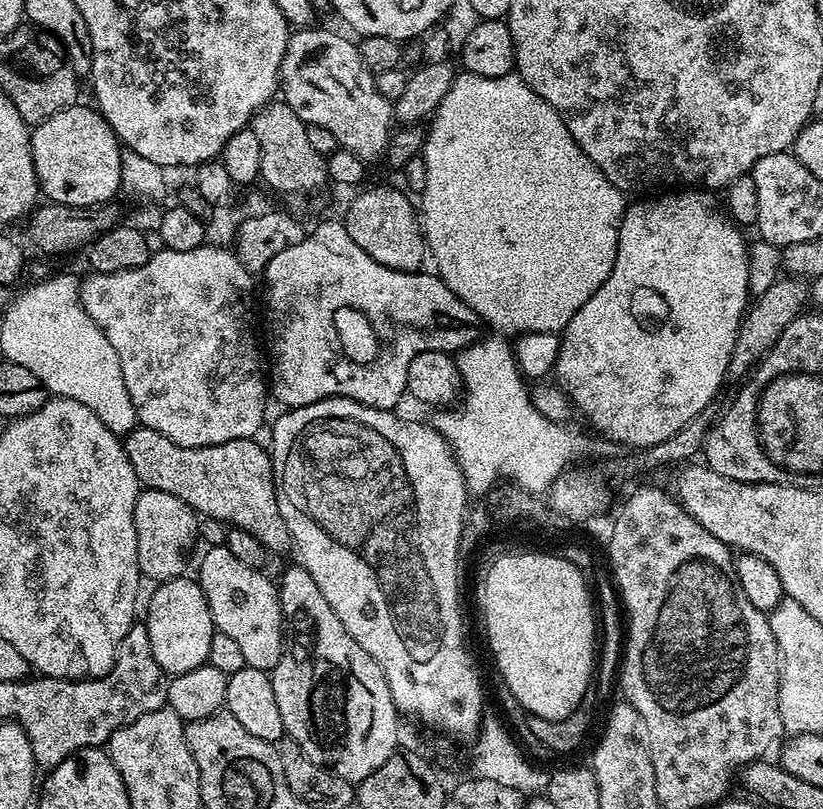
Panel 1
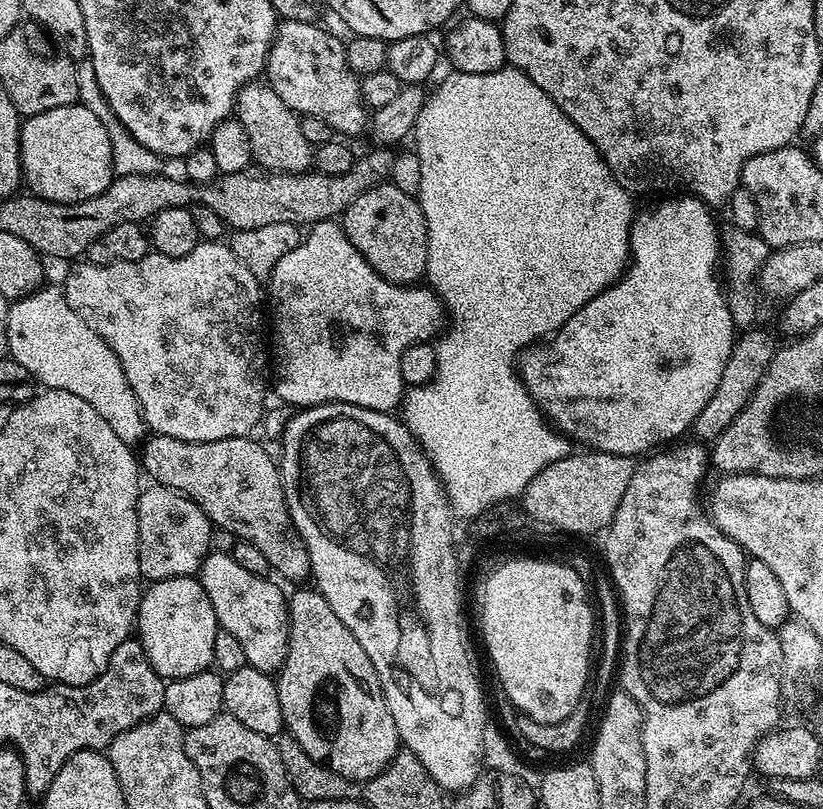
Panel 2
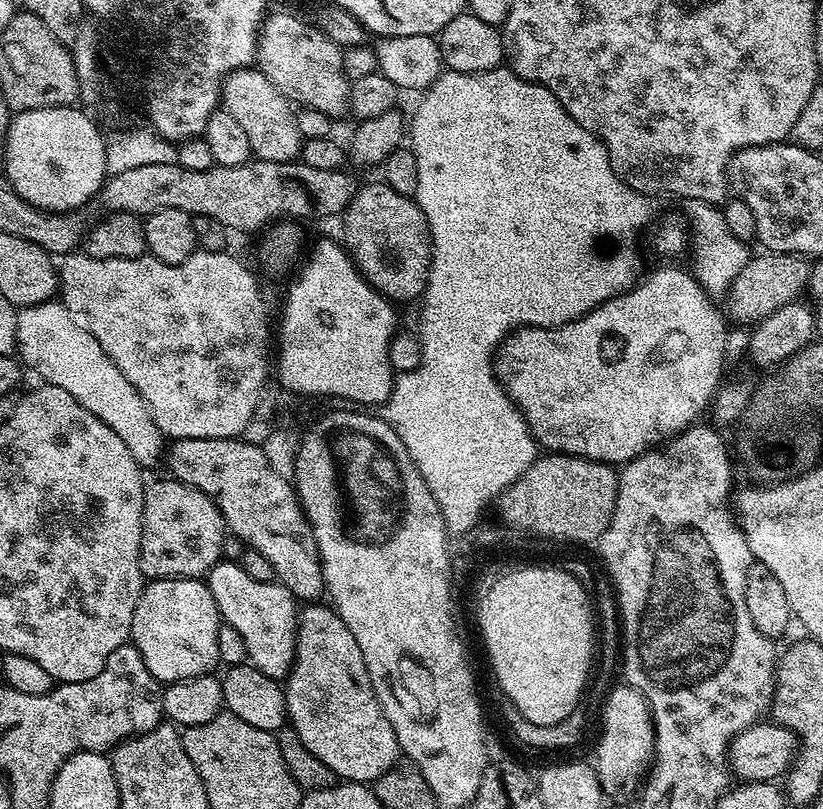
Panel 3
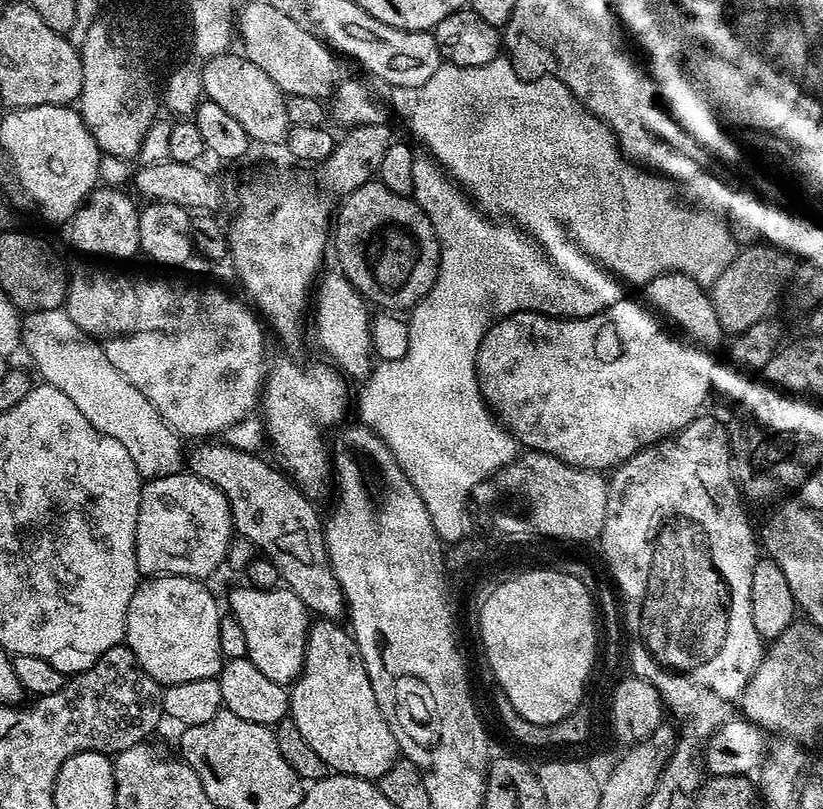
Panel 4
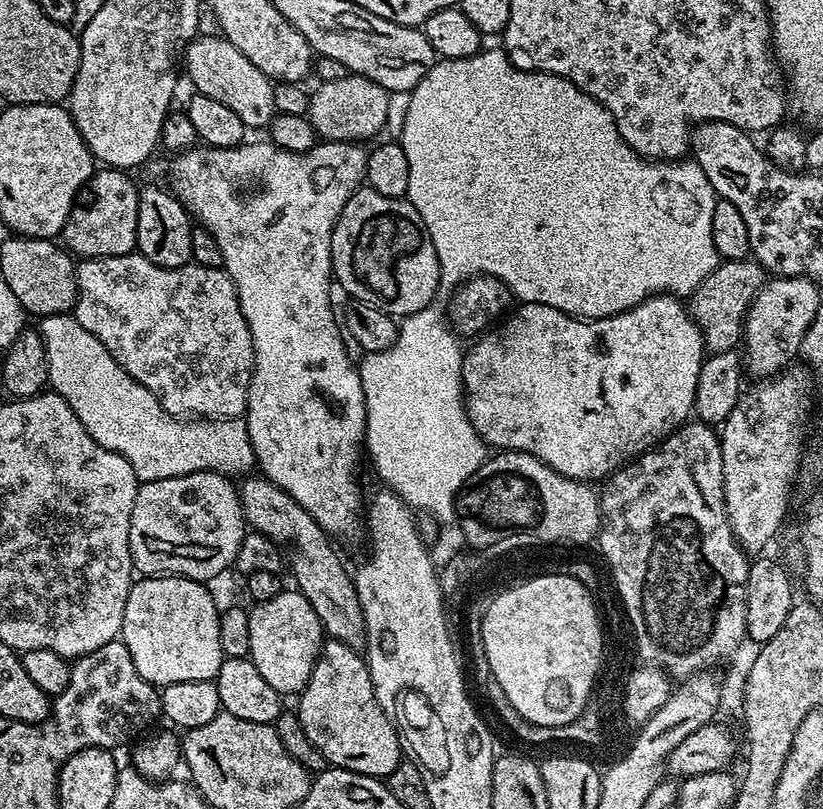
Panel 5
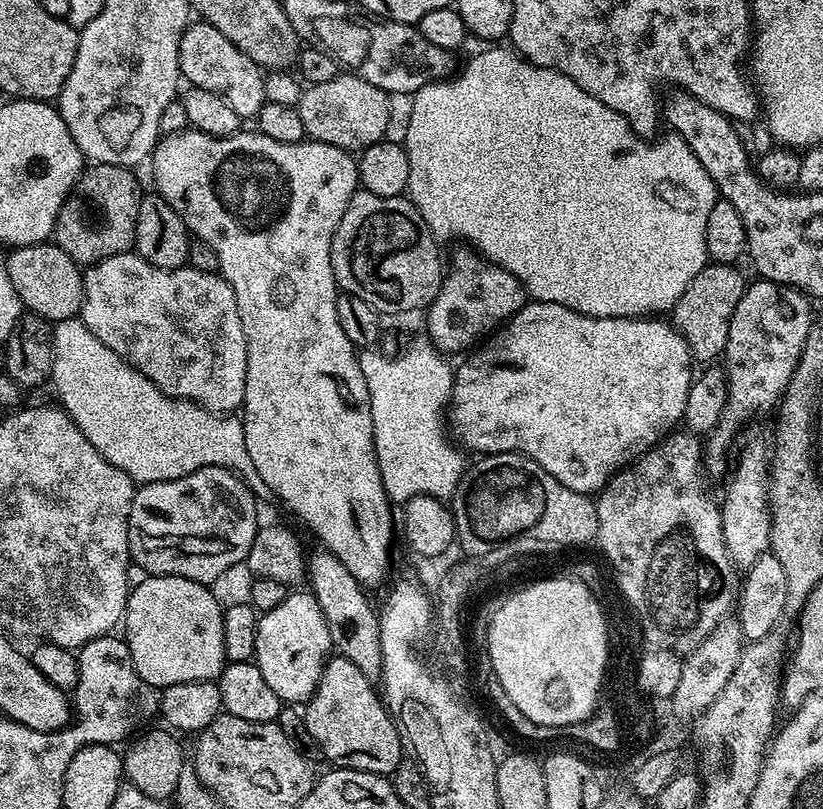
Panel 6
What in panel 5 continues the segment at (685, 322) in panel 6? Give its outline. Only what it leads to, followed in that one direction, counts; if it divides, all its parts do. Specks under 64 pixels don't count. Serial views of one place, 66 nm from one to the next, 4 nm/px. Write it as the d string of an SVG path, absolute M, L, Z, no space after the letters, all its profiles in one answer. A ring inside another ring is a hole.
M755 259L724 260L690 297L692 321L704 335L704 347L709 353L730 351L741 343L744 335L744 315L758 290L766 283L766 273Z

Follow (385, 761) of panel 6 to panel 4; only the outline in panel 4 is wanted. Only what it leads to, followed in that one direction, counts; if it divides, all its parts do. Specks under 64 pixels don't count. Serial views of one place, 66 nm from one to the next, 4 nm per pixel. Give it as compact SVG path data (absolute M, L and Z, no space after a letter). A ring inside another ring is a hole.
M317 619L308 629L304 665L300 671L300 677L295 680L290 688L290 719L294 722L294 726L298 726L298 731L302 733L302 738L306 738L306 742L310 742L311 748L320 755L322 762L328 764L329 769L333 773L345 776L357 776L363 780L376 782L379 781L382 774L386 774L386 770L390 770L390 766L394 766L394 762L398 759L396 739L386 722L386 718L382 714L382 710L378 706L378 698L374 698L374 686L370 686L370 674L366 674L366 666L362 662L362 654L358 650L356 639L354 639L351 631L343 623L335 620Z

